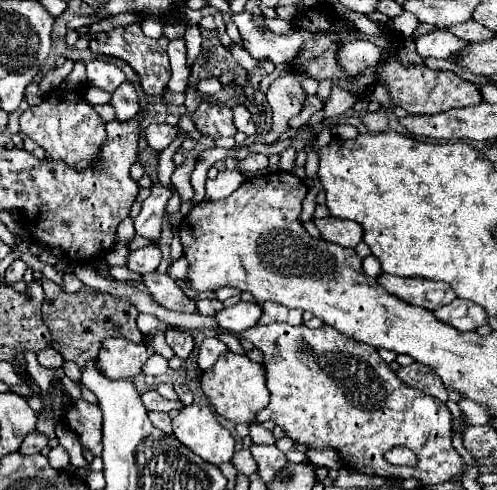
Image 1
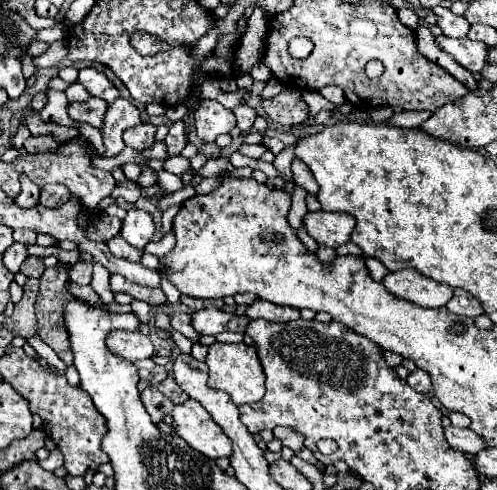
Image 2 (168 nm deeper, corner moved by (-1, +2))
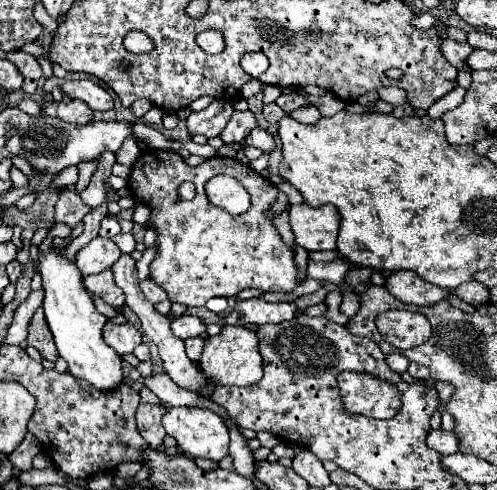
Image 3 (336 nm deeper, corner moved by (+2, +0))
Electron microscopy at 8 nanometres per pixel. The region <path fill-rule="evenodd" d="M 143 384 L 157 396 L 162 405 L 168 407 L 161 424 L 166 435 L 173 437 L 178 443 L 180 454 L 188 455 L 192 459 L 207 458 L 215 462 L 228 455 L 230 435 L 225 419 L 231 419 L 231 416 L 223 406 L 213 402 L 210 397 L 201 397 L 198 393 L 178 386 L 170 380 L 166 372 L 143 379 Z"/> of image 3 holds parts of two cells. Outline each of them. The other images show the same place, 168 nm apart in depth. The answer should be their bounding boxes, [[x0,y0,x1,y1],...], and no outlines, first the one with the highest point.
[[143,372,231,420],[161,407,230,462]]

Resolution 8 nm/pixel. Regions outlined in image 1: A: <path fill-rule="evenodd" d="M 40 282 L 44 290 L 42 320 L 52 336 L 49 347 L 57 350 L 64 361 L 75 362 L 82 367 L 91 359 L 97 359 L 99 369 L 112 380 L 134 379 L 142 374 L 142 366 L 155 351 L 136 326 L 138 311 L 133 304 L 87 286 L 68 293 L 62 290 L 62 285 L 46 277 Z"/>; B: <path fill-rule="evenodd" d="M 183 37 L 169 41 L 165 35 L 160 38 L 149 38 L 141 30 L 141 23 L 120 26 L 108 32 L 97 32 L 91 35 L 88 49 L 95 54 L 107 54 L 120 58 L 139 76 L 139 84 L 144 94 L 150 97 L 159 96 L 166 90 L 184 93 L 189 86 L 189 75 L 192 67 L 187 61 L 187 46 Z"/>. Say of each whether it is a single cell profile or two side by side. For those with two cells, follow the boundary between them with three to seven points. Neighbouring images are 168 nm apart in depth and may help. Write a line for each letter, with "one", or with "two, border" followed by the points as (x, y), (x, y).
A: two, border (144, 341), (135, 342), (122, 336), (108, 336), (100, 344), (96, 358)
B: two, border (169, 41), (166, 46), (166, 54), (171, 72), (166, 84), (167, 89)

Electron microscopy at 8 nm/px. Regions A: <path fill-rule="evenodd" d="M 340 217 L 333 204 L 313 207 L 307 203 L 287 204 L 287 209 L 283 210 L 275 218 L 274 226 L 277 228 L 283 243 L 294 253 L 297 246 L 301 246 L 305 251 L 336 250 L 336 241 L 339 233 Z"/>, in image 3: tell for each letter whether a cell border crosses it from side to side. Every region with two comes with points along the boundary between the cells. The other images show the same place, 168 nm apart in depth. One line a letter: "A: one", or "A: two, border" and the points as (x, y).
A: two, border (287, 208), (288, 224), (298, 244)

